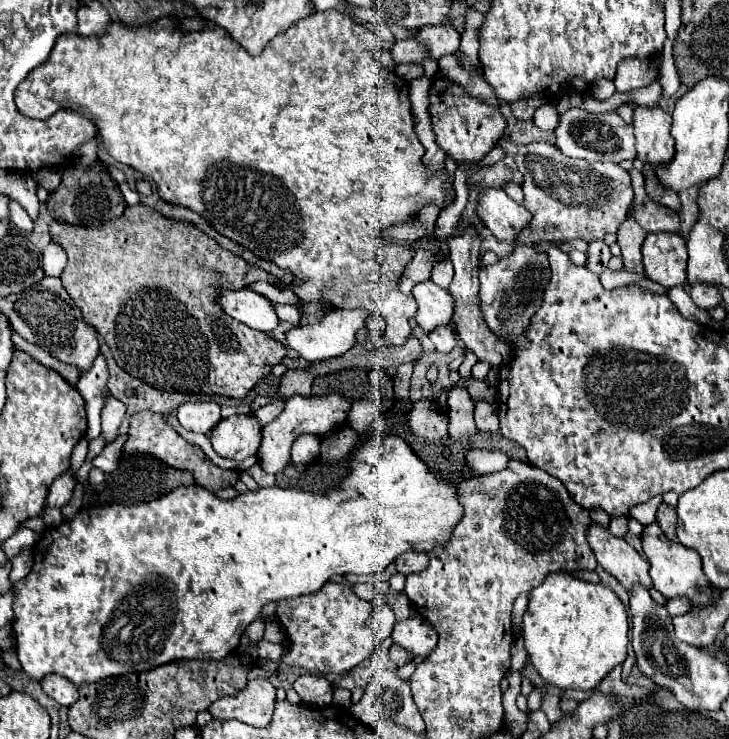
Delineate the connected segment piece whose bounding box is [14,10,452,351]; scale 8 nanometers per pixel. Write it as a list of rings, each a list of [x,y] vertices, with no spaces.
[[[326,10],[316,12],[308,18],[302,18],[300,22],[294,22],[286,32],[280,32],[268,46],[264,46],[262,54],[250,56],[224,28],[212,26],[200,32],[184,32],[174,16],[164,16],[160,20],[154,20],[150,24],[128,28],[120,22],[110,22],[104,36],[80,36],[80,34],[62,34],[56,40],[56,46],[52,48],[52,54],[48,56],[48,62],[44,66],[32,70],[24,82],[16,88],[14,102],[18,110],[30,118],[46,120],[61,108],[74,110],[76,114],[88,118],[102,138],[104,148],[110,156],[114,156],[118,162],[134,168],[136,172],[144,172],[154,180],[158,186],[160,198],[166,202],[178,202],[182,206],[188,206],[196,212],[200,212],[218,232],[242,246],[256,252],[260,258],[268,258],[276,262],[280,268],[292,270],[294,276],[306,278],[302,286],[290,286],[300,300],[306,304],[300,310],[304,314],[322,312],[320,304],[326,302],[332,308],[368,308],[370,314],[380,314],[386,318],[386,330],[384,335],[375,343],[369,344],[369,351],[377,345],[402,346],[404,338],[410,336],[412,328],[408,320],[416,314],[416,302],[412,296],[404,296],[398,292],[398,280],[404,272],[404,266],[412,260],[414,248],[398,246],[398,244],[378,244],[378,232],[384,230],[384,226],[408,222],[424,202],[434,200],[438,206],[444,202],[446,188],[452,188],[452,180],[448,178],[446,170],[438,176],[428,172],[422,164],[424,146],[420,144],[416,132],[414,132],[414,118],[410,112],[410,98],[408,98],[408,82],[400,78],[394,72],[382,70],[376,62],[376,52],[380,48],[380,40],[366,30],[362,24],[356,24],[352,18],[344,16],[338,10]]]

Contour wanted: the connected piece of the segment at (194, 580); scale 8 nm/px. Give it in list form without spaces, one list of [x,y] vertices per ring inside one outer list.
[[[374,432],[373,435],[350,454],[350,468],[338,486],[328,488],[322,494],[306,492],[298,488],[280,488],[268,486],[258,490],[248,490],[246,494],[238,494],[232,500],[220,500],[206,488],[178,486],[172,494],[158,498],[154,502],[136,504],[136,506],[96,506],[80,510],[72,520],[64,520],[60,526],[48,528],[38,544],[34,546],[34,566],[30,574],[12,584],[14,590],[14,622],[12,632],[16,640],[16,654],[22,670],[40,680],[48,672],[56,672],[76,686],[82,682],[98,682],[108,676],[128,674],[128,672],[144,672],[156,666],[174,662],[174,660],[222,660],[230,652],[234,652],[240,644],[240,636],[246,626],[256,620],[264,604],[284,598],[298,598],[304,594],[318,592],[332,576],[344,574],[378,574],[384,572],[390,562],[394,562],[404,552],[430,552],[436,546],[444,546],[452,532],[452,526],[460,522],[464,508],[456,496],[456,482],[448,480],[432,472],[414,452],[412,448],[396,434]]]

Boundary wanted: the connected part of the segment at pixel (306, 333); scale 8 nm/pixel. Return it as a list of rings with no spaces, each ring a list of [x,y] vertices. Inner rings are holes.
[[[330,310],[318,324],[310,324],[310,326],[298,326],[286,332],[288,338],[288,346],[294,348],[302,358],[306,360],[326,360],[326,358],[334,358],[334,356],[342,356],[346,350],[350,350],[356,340],[354,340],[354,332],[358,332],[358,328],[362,328],[362,324],[370,318],[368,310]]]

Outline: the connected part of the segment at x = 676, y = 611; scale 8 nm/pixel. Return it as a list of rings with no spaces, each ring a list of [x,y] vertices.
[[[674,598],[674,600],[668,600],[666,608],[670,616],[680,616],[692,608],[692,602],[688,602],[688,598]]]

